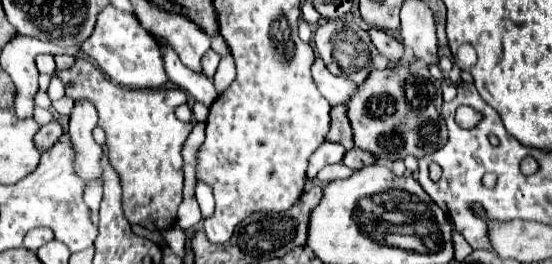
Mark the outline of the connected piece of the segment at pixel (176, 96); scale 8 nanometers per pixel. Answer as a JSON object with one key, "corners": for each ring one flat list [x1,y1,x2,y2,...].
{"corners":[[79,57,73,67,55,73,65,85,67,97,77,97,77,101,89,101,95,105,99,113,99,127,107,133,107,157,111,159,111,167,115,167,115,173,121,181,121,205,123,213,129,223,143,225,151,231,161,231,167,227,173,227,177,223,177,207,181,203,183,195,183,157,181,149,191,133,193,123,183,123,175,117,175,107,183,105,187,101,187,93,179,87,161,87,155,91,143,91,143,89,129,89,121,87,107,79,107,75,87,57]]}

